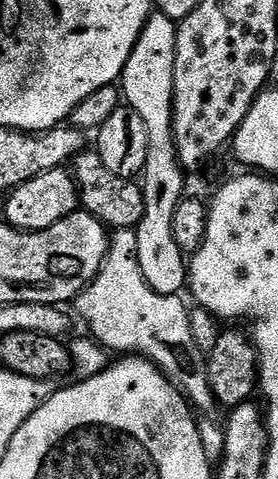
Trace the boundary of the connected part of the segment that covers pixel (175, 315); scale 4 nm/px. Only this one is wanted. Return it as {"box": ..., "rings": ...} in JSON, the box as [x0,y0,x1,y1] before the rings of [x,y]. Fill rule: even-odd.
{"box":[73,228,221,418],"rings":[[[120,228],[110,233],[107,257],[103,260],[101,270],[96,274],[94,282],[74,301],[73,308],[79,311],[80,318],[87,323],[88,330],[92,332],[88,333],[104,348],[112,353],[119,352],[115,354],[134,354],[136,357],[150,360],[159,367],[167,381],[187,397],[192,409],[200,417],[215,418],[219,416],[221,408],[211,389],[204,353],[199,353],[199,348],[195,345],[195,332],[191,329],[191,316],[187,313],[188,301],[183,301],[183,298],[179,294],[157,294],[149,286],[149,282],[145,282],[145,274],[141,274],[141,262],[137,262],[135,229]]]}

